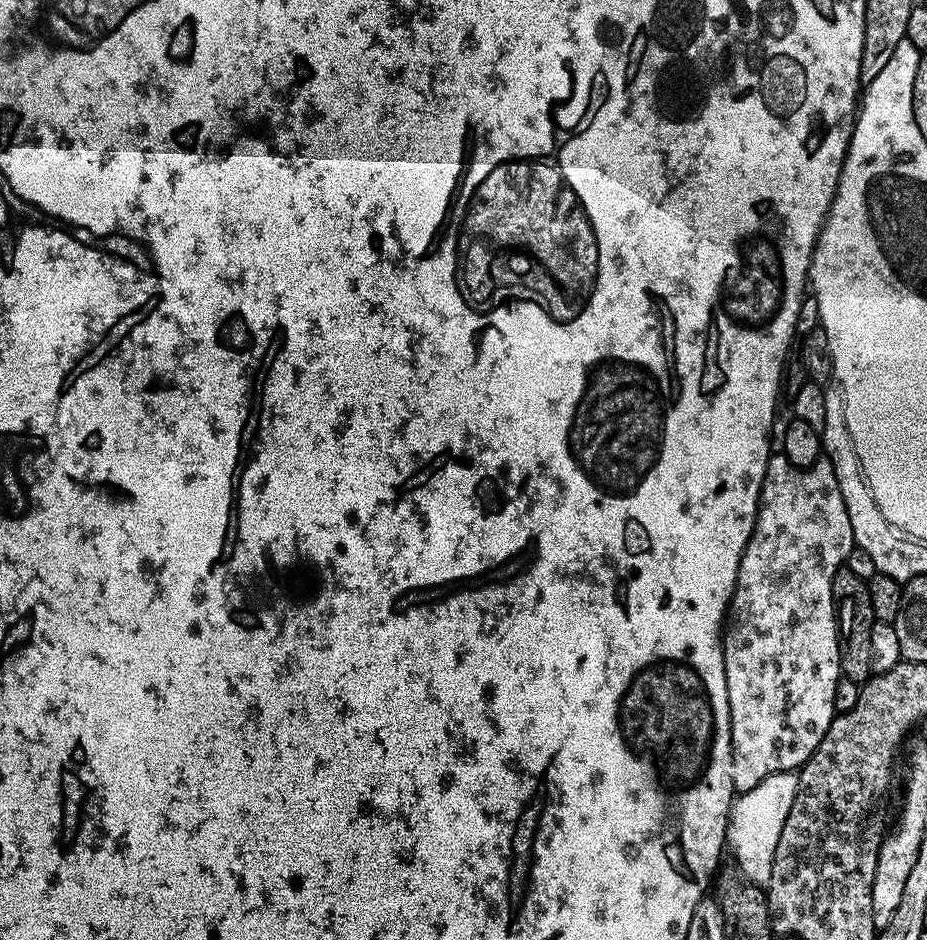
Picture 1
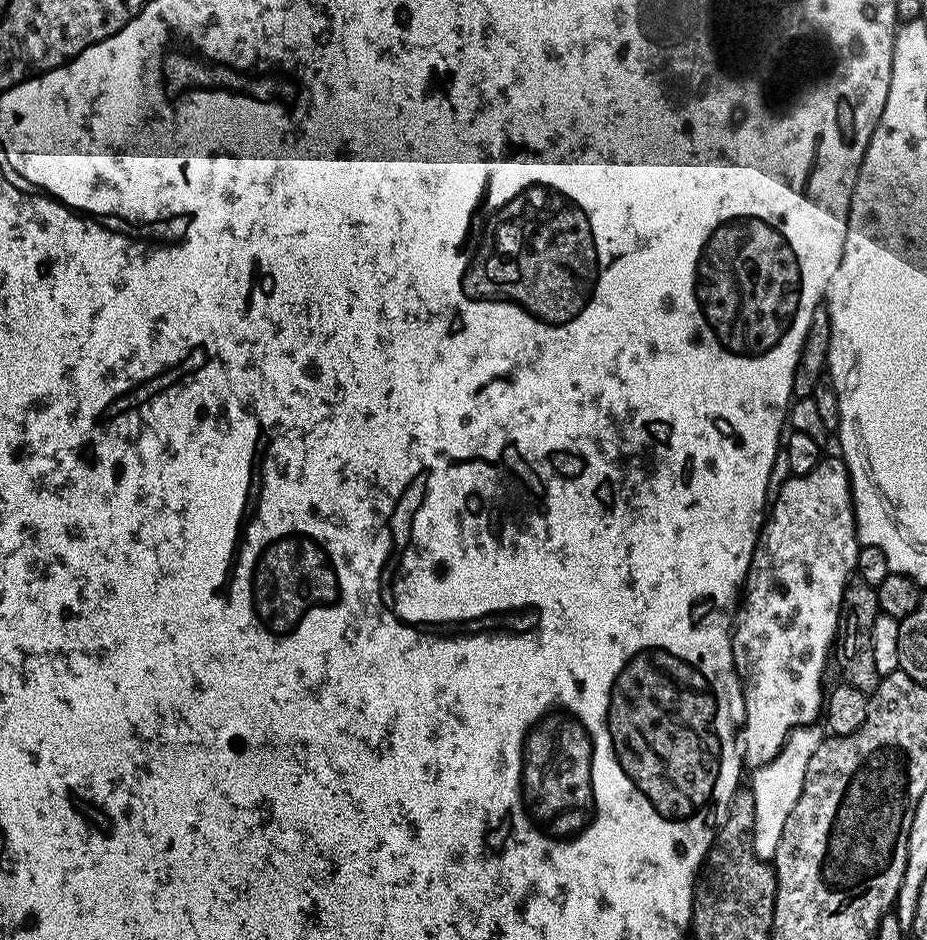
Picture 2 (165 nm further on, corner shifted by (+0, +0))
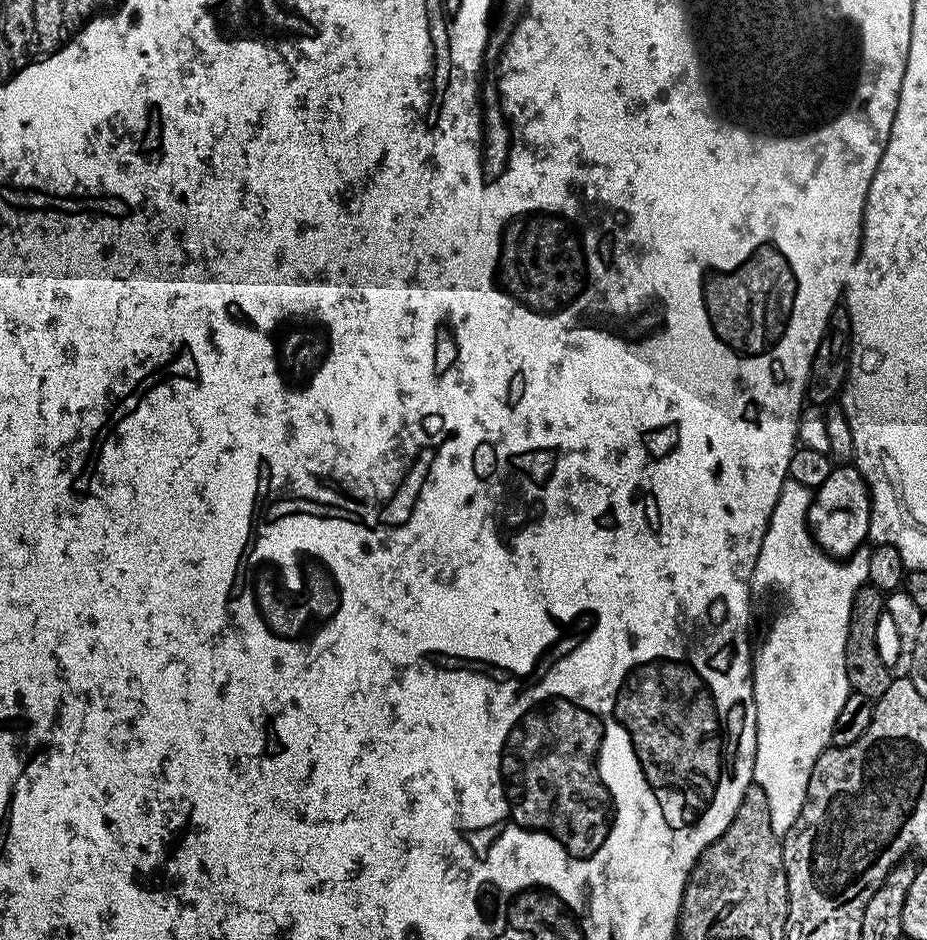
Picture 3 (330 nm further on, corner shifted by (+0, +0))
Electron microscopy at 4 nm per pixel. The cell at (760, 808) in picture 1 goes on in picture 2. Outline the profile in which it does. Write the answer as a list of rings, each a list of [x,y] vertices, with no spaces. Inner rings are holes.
[[[819,727],[796,728],[786,738],[782,750],[766,766],[755,769],[751,773],[750,787],[754,794],[754,852],[758,858],[771,861],[778,850],[778,838],[782,838],[782,826],[786,826],[786,818],[790,818],[790,810],[794,810],[794,802],[802,794],[802,786],[806,778],[806,766],[810,766],[810,758],[814,758],[814,750],[818,750],[822,739]]]

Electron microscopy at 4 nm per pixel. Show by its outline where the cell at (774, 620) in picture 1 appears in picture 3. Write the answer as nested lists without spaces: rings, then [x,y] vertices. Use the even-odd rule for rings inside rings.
[[[851,463],[833,467],[830,478],[815,489],[814,499],[808,511],[808,530],[815,547],[833,558],[845,558],[859,550],[868,540],[872,495],[860,469]]]

